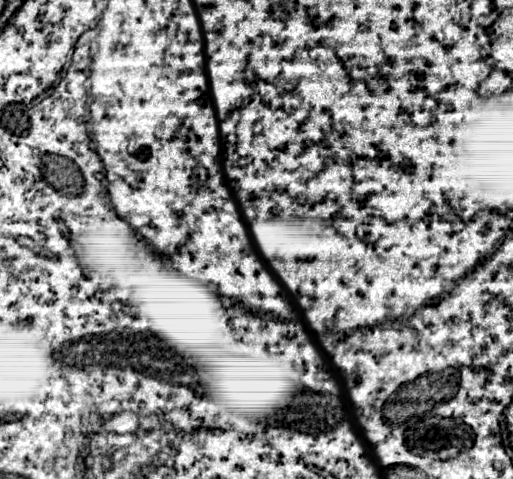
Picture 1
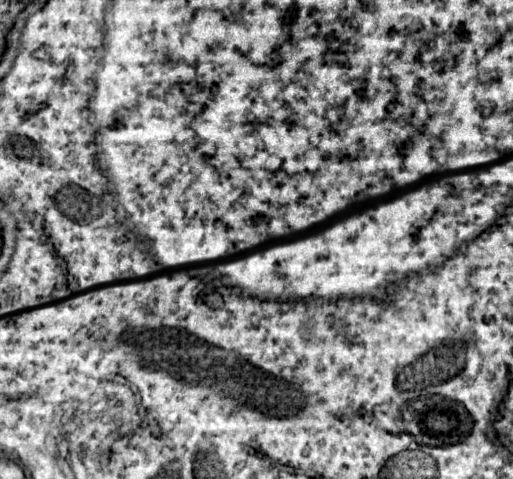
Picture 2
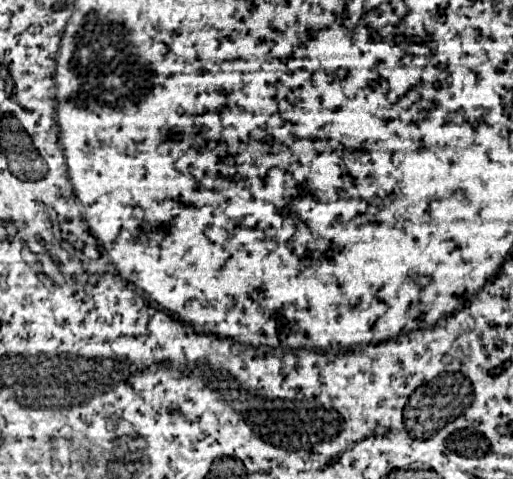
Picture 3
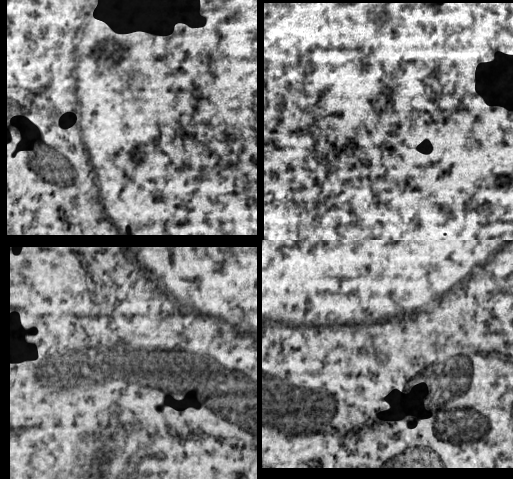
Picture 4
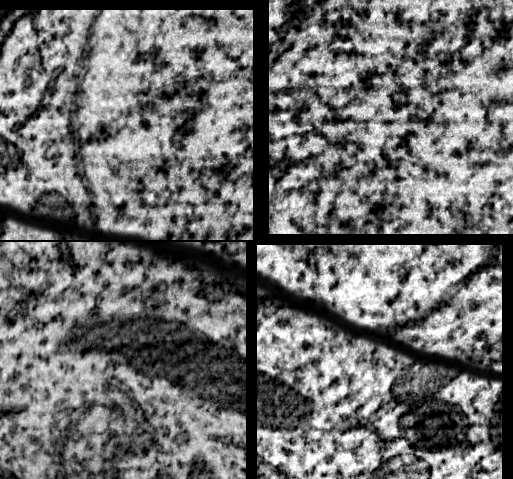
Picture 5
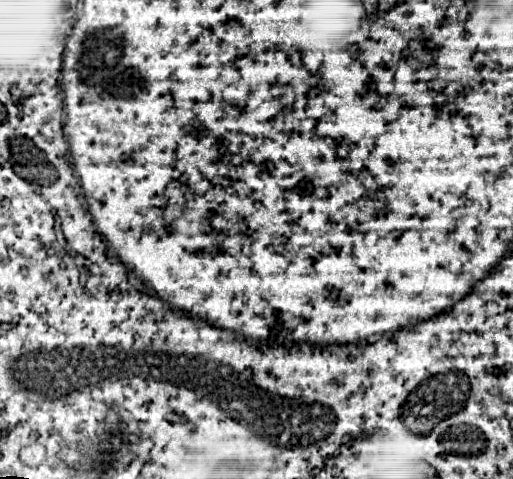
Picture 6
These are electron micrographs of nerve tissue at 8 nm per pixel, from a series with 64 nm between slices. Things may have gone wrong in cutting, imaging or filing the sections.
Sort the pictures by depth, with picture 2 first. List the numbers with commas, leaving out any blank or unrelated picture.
2, 5, 1, 4, 6, 3

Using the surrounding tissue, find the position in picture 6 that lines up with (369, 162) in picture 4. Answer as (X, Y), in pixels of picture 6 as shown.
(362, 160)

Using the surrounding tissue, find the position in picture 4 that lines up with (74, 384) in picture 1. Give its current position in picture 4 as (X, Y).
(77, 394)

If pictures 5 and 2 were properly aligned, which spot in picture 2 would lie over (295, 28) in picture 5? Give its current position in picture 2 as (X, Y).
(289, 40)

